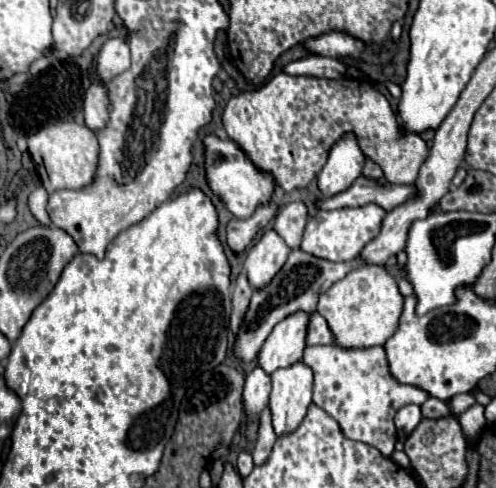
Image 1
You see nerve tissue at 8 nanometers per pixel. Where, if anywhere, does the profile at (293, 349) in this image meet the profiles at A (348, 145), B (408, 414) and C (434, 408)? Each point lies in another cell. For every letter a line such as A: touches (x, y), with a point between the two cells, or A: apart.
A: apart
B: apart
C: apart

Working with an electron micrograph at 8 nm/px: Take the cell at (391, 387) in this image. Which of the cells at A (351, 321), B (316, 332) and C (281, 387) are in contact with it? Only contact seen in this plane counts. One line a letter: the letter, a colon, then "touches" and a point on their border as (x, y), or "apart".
A: touches (356, 349)
B: touches (319, 344)
C: touches (312, 379)

